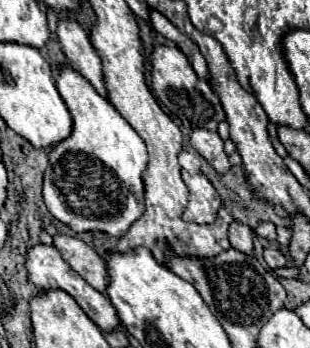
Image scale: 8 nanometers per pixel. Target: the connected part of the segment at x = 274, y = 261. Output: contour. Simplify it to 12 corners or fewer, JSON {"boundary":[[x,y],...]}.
{"boundary":[[265,249],[263,259],[271,269],[285,267],[279,249]]}

